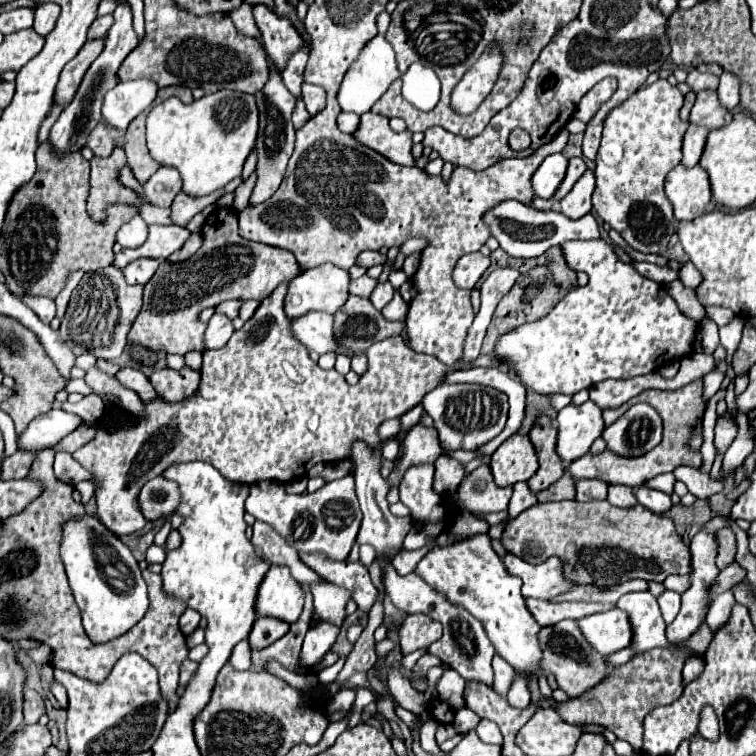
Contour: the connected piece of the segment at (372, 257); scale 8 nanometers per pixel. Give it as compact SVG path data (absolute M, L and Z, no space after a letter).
M363 252L363 254L359 254L357 264L365 266L365 268L371 268L375 264L383 266L383 264L387 264L387 254L381 254L381 252Z

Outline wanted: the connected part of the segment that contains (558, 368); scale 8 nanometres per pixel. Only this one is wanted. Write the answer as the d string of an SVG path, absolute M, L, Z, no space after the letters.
M573 240L559 246L561 252L571 252L575 270L587 272L589 284L585 288L569 290L545 318L499 338L495 354L505 360L505 366L527 386L539 394L577 394L583 388L607 378L633 378L661 368L665 362L683 358L691 352L697 322L679 312L675 300L667 294L663 284L641 276L633 266L623 264L615 254L615 246L599 240Z

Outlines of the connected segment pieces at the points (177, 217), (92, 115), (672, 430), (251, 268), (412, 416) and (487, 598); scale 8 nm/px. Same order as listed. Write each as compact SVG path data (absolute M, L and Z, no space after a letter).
M238 177L237 180L231 180L231 184L227 184L225 188L209 194L209 196L203 196L203 198L193 198L193 196L187 196L185 192L179 192L177 198L173 200L173 206L171 206L171 220L177 224L177 226L185 226L195 214L199 214L205 206L209 204L215 204L221 196L225 196L227 192L233 192L239 184L241 184L242 177Z
M119 4L117 10L113 12L115 16L115 24L111 26L111 30L107 32L107 38L105 38L105 50L101 52L101 56L89 66L89 70L85 72L73 100L65 106L65 110L61 112L61 116L57 118L57 122L53 124L53 128L49 130L49 144L51 144L51 150L57 158L63 158L67 154L73 154L73 152L79 152L81 148L85 148L87 144L87 136L91 134L91 130L101 122L101 106L103 106L103 96L107 90L115 88L119 84L119 78L117 78L117 72L119 72L119 66L123 64L123 60L127 58L127 54L137 48L139 44L139 38L133 30L133 15L129 4Z
M695 380L679 390L645 390L639 396L635 396L627 403L614 409L606 409L602 412L602 417L606 426L613 424L634 404L639 402L647 402L651 404L663 418L665 424L665 438L661 440L659 446L655 446L651 452L647 452L645 456L639 458L619 458L615 452L606 449L600 454L587 453L581 458L577 458L575 462L569 464L569 474L575 480L583 480L583 478L599 478L605 480L609 484L625 484L631 488L637 488L641 484L645 484L647 480L663 474L663 472L673 472L677 466L693 466L699 468L703 464L701 452L699 450L691 450L687 446L689 438L691 438L691 430L695 428L695 424L703 418L703 408L705 408L705 398L703 398L703 380Z
M217 210L203 224L203 248L189 260L171 264L161 262L153 278L145 284L143 308L129 330L129 342L139 342L155 352L181 354L191 350L205 352L205 324L199 322L199 312L217 306L223 300L265 300L279 282L299 274L299 264L293 254L265 244L253 244L237 236L235 210Z
M415 406L411 412L407 412L403 418L399 418L401 420L401 430L405 430L405 428L411 428L411 426L415 426L415 424L419 424L419 418L421 418L421 414L423 414L425 410L423 410L423 406Z
M477 534L459 544L445 548L433 548L415 570L427 584L447 594L453 604L467 608L475 618L483 620L487 636L495 644L495 650L513 666L515 676L507 692L507 700L515 708L525 708L531 702L529 678L539 674L539 660L543 658L539 646L541 626L535 622L533 614L525 606L521 594L521 580L517 576L507 576L501 556L491 548L491 538L487 534Z

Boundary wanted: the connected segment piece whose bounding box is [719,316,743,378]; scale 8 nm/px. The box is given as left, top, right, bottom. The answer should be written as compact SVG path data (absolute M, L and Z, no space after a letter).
M735 316L729 324L725 324L725 326L721 326L719 328L719 336L721 336L721 344L727 348L727 364L729 364L729 376L733 378L735 374L733 374L733 370L731 370L731 358L733 358L733 352L735 352L735 348L737 348L737 344L739 344L739 340L741 340L741 330L743 330L743 320L739 318L739 316Z

